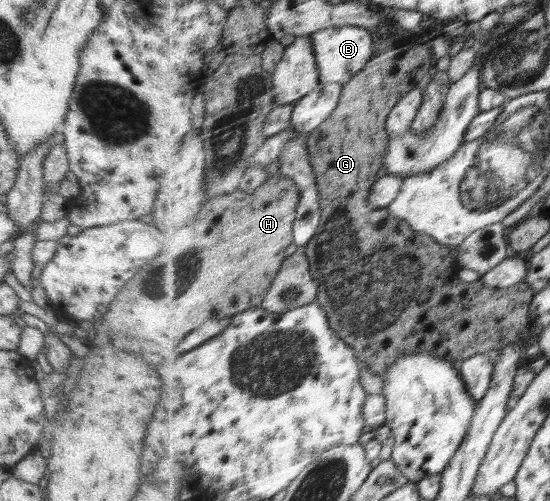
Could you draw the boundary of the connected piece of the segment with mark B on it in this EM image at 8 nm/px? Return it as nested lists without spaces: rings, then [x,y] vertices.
[[[355,25],[331,27],[316,32],[312,37],[323,84],[347,84],[351,78],[355,78],[355,74],[359,74],[373,60],[375,54],[375,40],[368,28]]]

